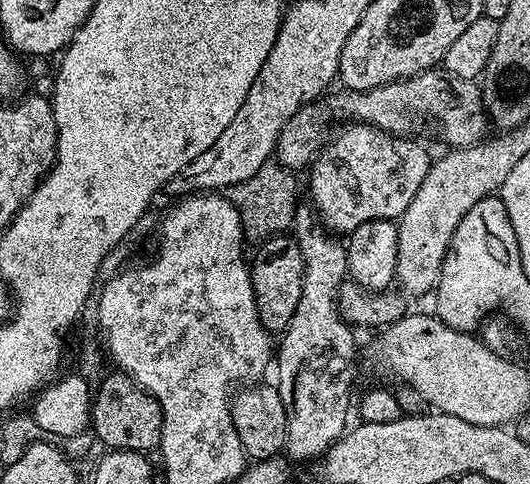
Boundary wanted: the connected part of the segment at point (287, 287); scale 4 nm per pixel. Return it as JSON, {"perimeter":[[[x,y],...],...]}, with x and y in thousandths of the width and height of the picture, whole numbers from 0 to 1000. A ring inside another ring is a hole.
{"perimeter":[[[545,488],[508,492],[483,510],[485,527],[475,527],[470,568],[477,601],[485,614],[489,661],[509,686],[536,686],[557,636],[564,630],[564,610],[575,585],[572,521],[564,521],[558,498]]]}

